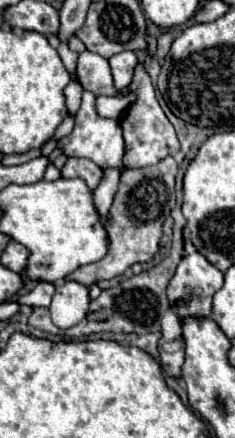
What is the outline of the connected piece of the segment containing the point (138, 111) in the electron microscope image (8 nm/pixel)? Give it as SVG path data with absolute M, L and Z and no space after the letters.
M142 65L136 67L136 73L134 73L134 79L130 83L130 87L124 91L124 93L130 93L134 91L138 95L136 103L132 103L128 107L128 113L124 115L122 119L122 127L124 127L124 141L128 145L128 151L124 155L124 161L126 165L132 169L132 167L148 167L148 165L156 165L158 161L162 161L164 157L168 155L174 155L180 147L178 143L178 137L176 137L176 131L172 127L172 123L168 121L168 117L164 115L162 107L158 105L156 97L154 97L154 87L152 87L152 81L146 73L146 69Z

